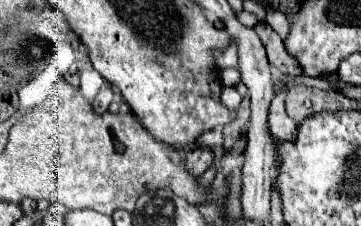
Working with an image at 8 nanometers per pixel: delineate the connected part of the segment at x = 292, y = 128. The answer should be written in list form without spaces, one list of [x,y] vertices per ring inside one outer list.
[[[283,91],[279,96],[273,98],[267,114],[267,128],[273,140],[295,140],[297,136],[297,124],[285,114],[283,102],[285,102],[287,91]]]

